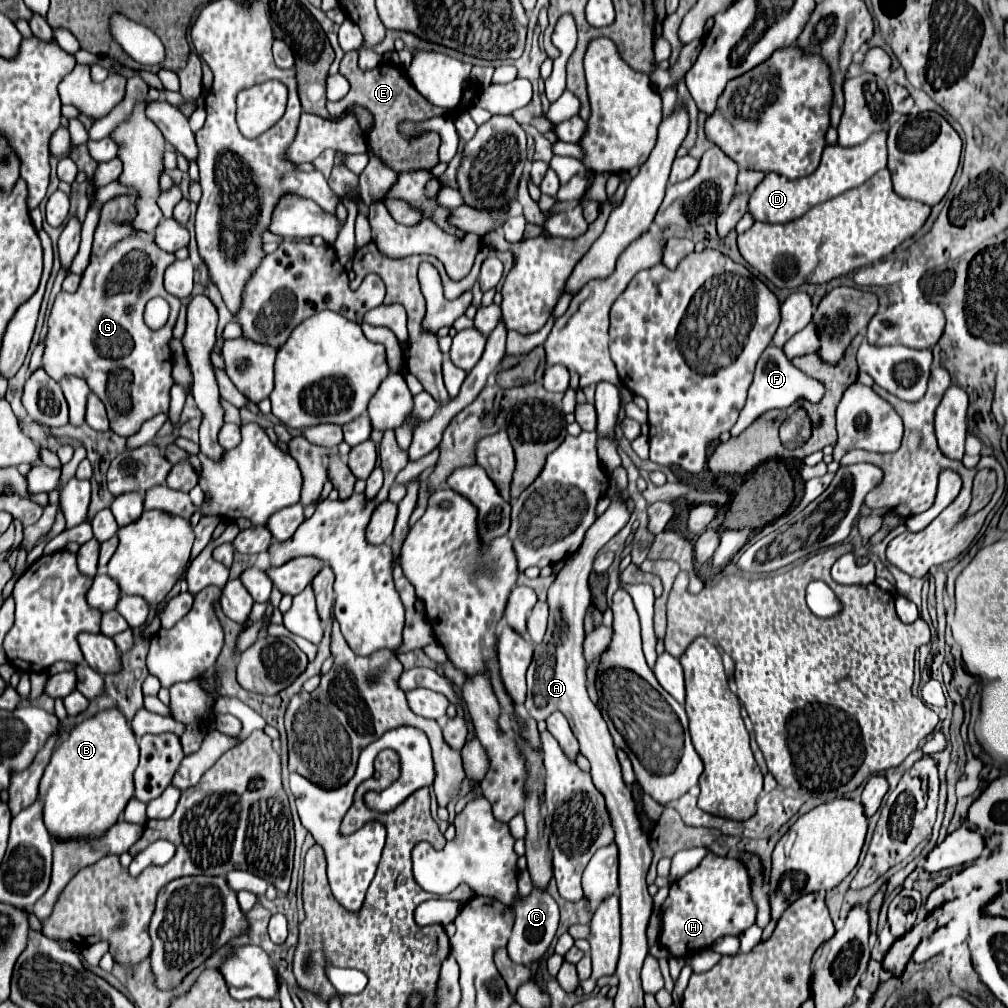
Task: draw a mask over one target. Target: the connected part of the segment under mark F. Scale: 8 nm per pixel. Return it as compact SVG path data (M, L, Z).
M770 344L758 364L756 364L756 372L754 372L754 382L748 390L748 400L744 404L744 408L740 410L740 416L738 416L738 422L732 426L730 434L732 436L738 436L744 428L748 428L760 414L772 410L772 408L790 408L792 404L804 400L804 402L810 402L810 404L818 404L824 396L824 384L820 380L814 380L810 376L806 376L802 370L798 370L784 354L782 348Z

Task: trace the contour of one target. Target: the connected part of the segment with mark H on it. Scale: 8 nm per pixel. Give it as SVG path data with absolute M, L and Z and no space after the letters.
M706 854L704 860L690 870L684 878L672 882L670 894L662 904L662 930L660 930L660 944L676 958L688 958L698 954L704 948L710 948L722 936L738 936L746 928L756 922L756 904L752 900L750 890L750 874L748 868L736 858L722 858L716 854Z

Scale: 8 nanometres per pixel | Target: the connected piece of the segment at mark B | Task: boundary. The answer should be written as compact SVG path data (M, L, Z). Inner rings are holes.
M102 710L76 724L70 736L54 750L40 782L44 822L52 838L96 838L114 826L134 796L132 774L138 766L138 754L132 726L120 710Z

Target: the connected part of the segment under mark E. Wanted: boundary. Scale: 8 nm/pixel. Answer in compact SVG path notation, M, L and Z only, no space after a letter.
M348 52L348 54L344 54L344 58L340 62L338 72L348 78L350 92L340 102L328 102L328 112L330 112L332 118L344 116L354 106L366 108L374 116L374 124L372 124L370 134L368 134L370 146L396 172L428 170L434 164L438 164L438 149L441 143L439 134L430 132L430 134L424 134L420 138L414 138L414 140L406 142L398 134L398 122L402 122L406 118L410 118L410 120L428 120L432 116L444 116L446 110L440 110L438 106L432 106L424 96L420 96L418 90L402 74L402 70L392 66L390 62L384 62L380 66L376 66L374 70L362 72L356 64L356 52Z

